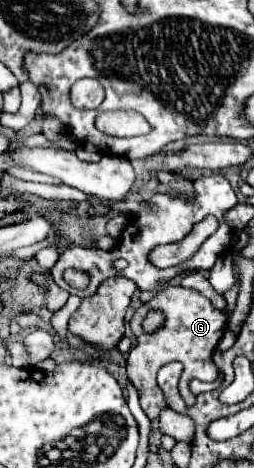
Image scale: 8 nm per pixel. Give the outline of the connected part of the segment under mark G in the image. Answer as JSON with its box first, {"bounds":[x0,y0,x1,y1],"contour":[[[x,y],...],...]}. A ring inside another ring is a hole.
{"bounds":[127,285,227,419],"contour":[[[169,285],[169,287],[161,289],[149,303],[143,303],[135,311],[135,315],[131,319],[131,331],[133,331],[135,345],[131,347],[129,357],[127,357],[127,377],[137,387],[141,409],[145,411],[145,415],[149,419],[157,419],[159,413],[167,407],[165,395],[163,395],[161,387],[157,385],[157,373],[159,373],[161,365],[165,365],[169,361],[183,363],[184,371],[178,388],[188,407],[192,407],[196,402],[196,397],[189,387],[189,382],[193,377],[197,377],[201,381],[217,379],[219,371],[217,371],[215,363],[211,361],[211,355],[213,355],[219,339],[223,337],[225,327],[227,327],[227,317],[223,311],[217,311],[213,305],[209,305],[209,301],[205,297],[199,297],[199,293],[195,293],[193,289],[185,289],[181,285]],[[149,311],[161,311],[165,315],[165,323],[153,333],[147,333],[141,325]]]}

